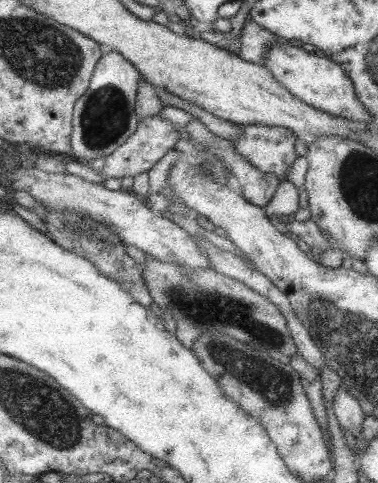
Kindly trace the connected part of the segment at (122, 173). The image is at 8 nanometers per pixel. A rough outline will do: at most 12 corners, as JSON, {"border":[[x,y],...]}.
{"border":[[156,114],[108,157],[81,162],[105,179],[147,172],[178,141]]}

